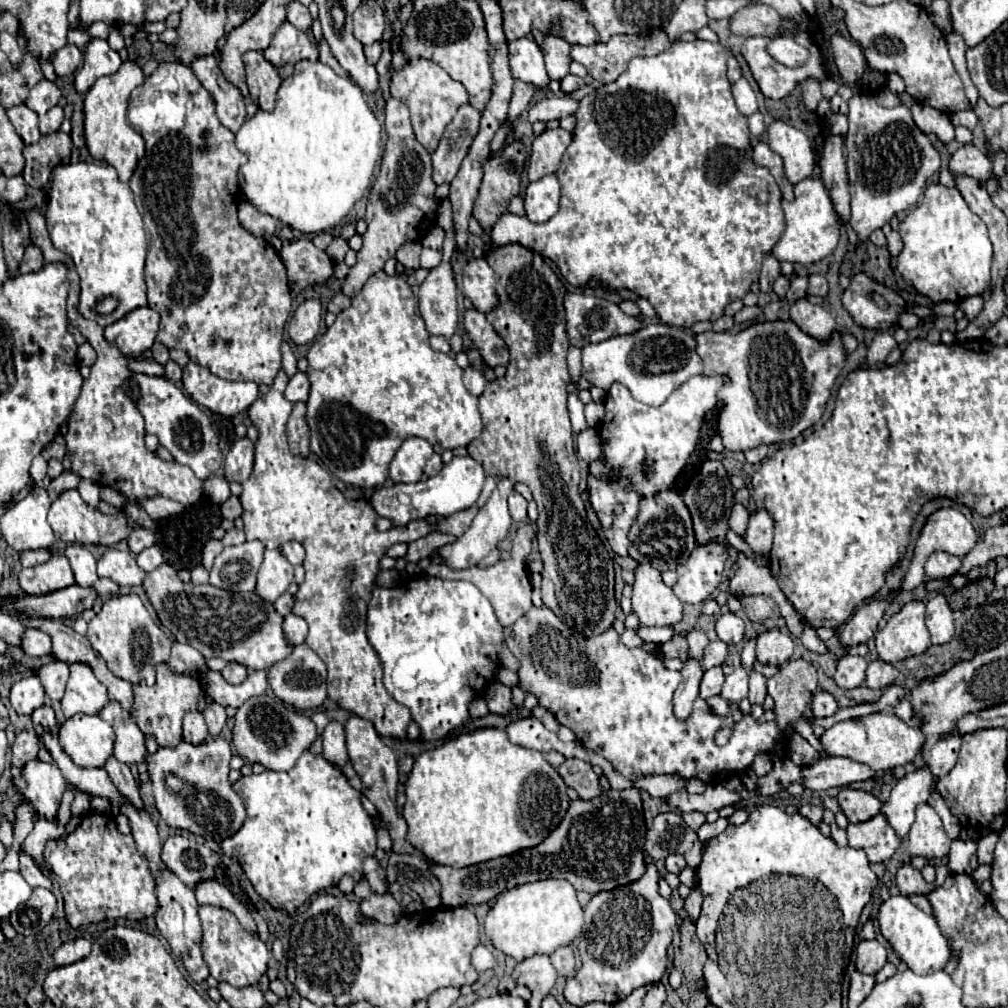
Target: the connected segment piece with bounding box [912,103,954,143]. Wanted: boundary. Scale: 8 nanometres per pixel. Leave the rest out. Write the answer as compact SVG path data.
M916 103L916 105L912 107L912 117L914 117L914 123L916 123L926 135L928 135L928 133L936 133L942 143L952 143L952 141L954 141L954 131L952 131L952 125L948 123L946 113L934 111L934 107L930 107L930 105Z

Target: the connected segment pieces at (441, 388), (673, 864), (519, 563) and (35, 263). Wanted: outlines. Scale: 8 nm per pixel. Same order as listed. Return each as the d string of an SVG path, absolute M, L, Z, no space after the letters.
M384 271L372 275L362 291L352 299L352 305L336 315L328 331L314 341L308 359L310 399L306 423L310 427L310 451L328 467L340 481L374 489L388 477L390 461L404 439L422 437L432 445L444 449L466 447L482 433L482 417L478 411L478 397L472 395L462 383L462 369L458 363L430 349L430 333L418 313L418 299L404 277L390 277Z
M668 855L666 857L666 869L674 875L680 875L680 871L686 867L686 861L682 855Z
M522 523L514 535L512 535L512 549L510 549L510 559L508 561L498 561L496 565L490 567L468 567L468 569L452 569L448 565L432 565L426 569L428 575L438 577L438 579L464 579L474 583L484 597L492 603L496 611L496 619L500 621L502 627L510 627L532 607L532 585L530 585L530 575L528 575L528 557L532 553L532 539L536 537L536 527L530 523Z
M30 245L24 253L24 259L20 263L20 273L32 273L32 271L40 271L40 267L44 265L44 259L42 259L42 253L38 247Z

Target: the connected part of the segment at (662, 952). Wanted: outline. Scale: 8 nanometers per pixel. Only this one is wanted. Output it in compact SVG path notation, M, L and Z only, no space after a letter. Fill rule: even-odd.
M648 865L636 883L596 893L584 909L584 927L578 943L582 967L566 981L566 1001L576 1007L594 1001L612 1005L642 985L658 983L666 971L666 949L676 929L676 913L670 901L658 893L656 865Z

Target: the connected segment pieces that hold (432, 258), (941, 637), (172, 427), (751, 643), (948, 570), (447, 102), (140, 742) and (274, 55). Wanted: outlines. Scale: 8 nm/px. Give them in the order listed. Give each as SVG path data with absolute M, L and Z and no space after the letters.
M422 249L422 255L420 255L420 267L422 269L434 269L440 265L440 261L442 261L442 251Z
M942 593L930 597L926 603L926 627L932 635L934 645L942 645L954 635L952 609Z
M138 373L134 383L138 385L136 403L146 421L146 433L154 433L160 439L160 445L164 445L178 463L188 465L198 479L206 479L216 473L222 463L222 453L218 449L218 437L202 409L182 389L164 377Z
M748 639L744 643L744 651L742 651L742 665L748 669L748 673L752 673L752 663L756 661L754 647L756 647L756 639Z
M932 553L926 561L926 577L938 579L938 577L952 577L960 567L960 559L948 553Z
M410 59L402 69L392 73L390 79L390 95L404 101L410 109L410 119L412 119L412 127L414 127L414 135L416 139L422 143L422 147L428 153L434 153L440 137L446 129L446 125L454 119L456 111L462 105L468 105L468 91L464 89L462 83L450 79L446 75L446 71L442 67L438 67L436 63L428 61L428 59Z
M108 701L98 715L114 727L116 741L114 741L114 757L126 765L142 763L146 759L144 747L144 733L136 727L136 721L128 711L120 707L116 701Z
M286 21L276 29L270 47L264 51L264 57L272 65L280 67L284 63L298 63L300 59L318 61L318 53L320 53L318 43L310 41L306 31L300 31Z

